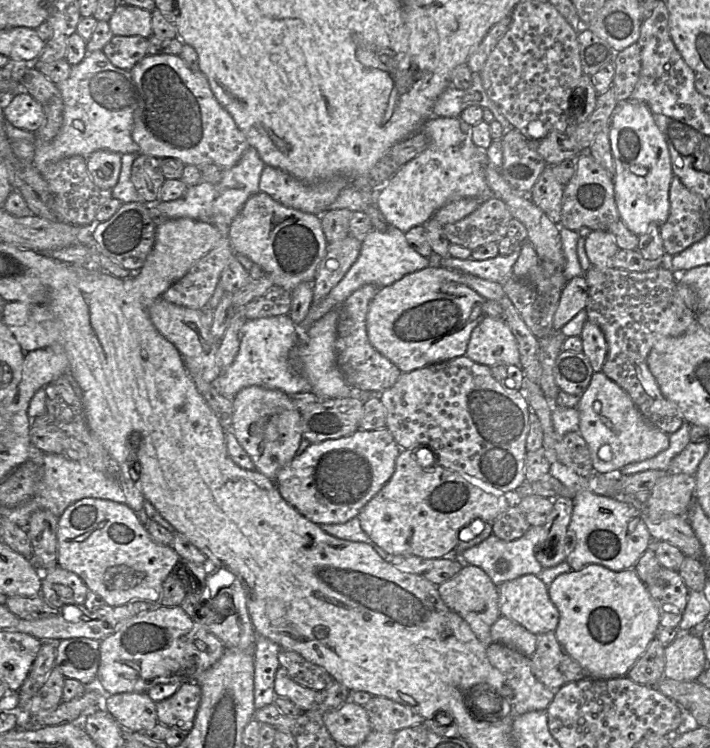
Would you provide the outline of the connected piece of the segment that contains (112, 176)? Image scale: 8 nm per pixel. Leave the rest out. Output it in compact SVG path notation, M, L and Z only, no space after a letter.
M107 150L93 152L86 160L93 183L101 189L112 190L118 183L122 155Z

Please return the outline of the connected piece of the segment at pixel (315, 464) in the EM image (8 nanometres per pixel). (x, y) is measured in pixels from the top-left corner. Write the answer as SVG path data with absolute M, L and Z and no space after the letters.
M380 428L376 430L357 430L354 433L340 437L337 439L327 439L321 442L310 443L304 452L296 455L293 460L284 466L277 474L274 480L275 485L282 496L282 498L297 510L302 516L311 522L324 525L324 524L343 524L350 519L357 517L362 508L384 487L394 473L396 458L401 451L400 446L395 441L393 435L387 428Z

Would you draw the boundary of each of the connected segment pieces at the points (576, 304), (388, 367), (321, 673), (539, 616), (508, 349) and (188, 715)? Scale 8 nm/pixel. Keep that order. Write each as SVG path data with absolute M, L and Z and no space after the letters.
M585 275L576 276L567 281L553 318L555 331L560 331L581 310L585 309L588 294L589 288Z
M373 284L355 290L339 307L339 321L335 343L337 364L354 389L380 393L392 387L402 372L388 358L379 353L369 342L366 318L369 305L381 288Z
M280 649L278 659L280 666L287 669L290 677L304 687L323 691L334 681L326 670L296 652Z
M526 574L498 585L501 615L519 623L535 635L555 631L559 623L558 608L552 602L548 585L539 575Z
M486 315L472 331L465 356L489 367L521 365L518 344L507 322Z
M195 681L184 682L172 696L156 702L158 722L189 732L201 700L201 688Z

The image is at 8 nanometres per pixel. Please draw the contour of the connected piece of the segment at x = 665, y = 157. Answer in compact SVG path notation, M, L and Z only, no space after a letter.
M629 99L617 105L610 123L609 141L615 168L614 197L620 220L641 236L650 224L660 226L669 217L669 190L674 174L666 140L648 106Z

